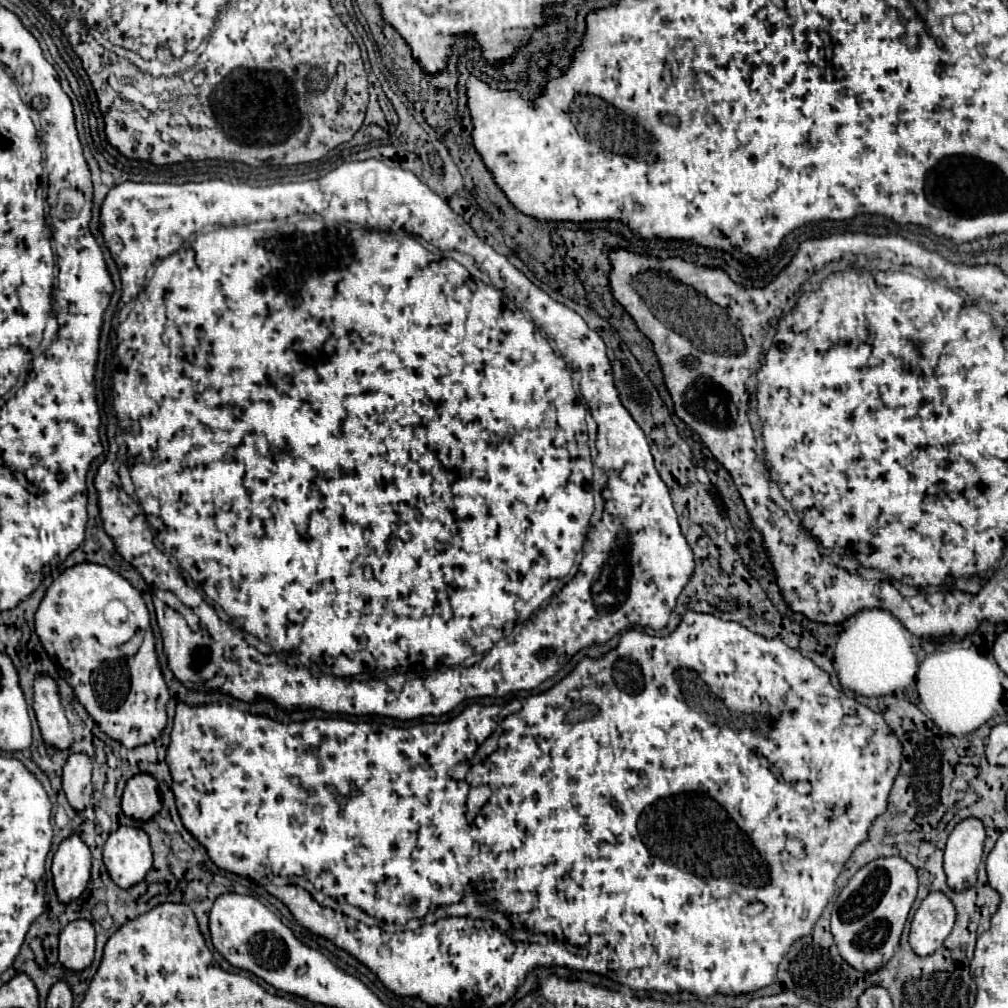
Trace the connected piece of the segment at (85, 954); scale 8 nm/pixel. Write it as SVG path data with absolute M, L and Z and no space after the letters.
M89 920L69 922L59 936L59 962L73 970L85 970L93 962L95 952L95 928Z

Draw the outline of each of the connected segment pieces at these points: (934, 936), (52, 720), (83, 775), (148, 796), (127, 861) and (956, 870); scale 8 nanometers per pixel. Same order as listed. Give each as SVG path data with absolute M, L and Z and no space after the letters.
M931 892L913 916L909 944L917 956L931 956L941 948L955 922L955 910L941 892Z
M47 674L35 676L33 710L37 714L39 728L41 728L45 742L49 742L51 746L61 746L61 750L65 750L73 744L71 726L69 726L65 710L61 706L59 686Z
M73 752L63 766L63 790L69 798L69 804L75 810L83 810L91 800L91 760L87 754Z
M135 774L123 792L123 812L133 820L151 820L161 810L157 782L149 774Z
M119 826L103 846L103 862L113 882L121 888L139 884L153 866L149 836L135 826Z
M965 818L949 834L943 854L943 870L949 888L961 892L977 882L977 866L983 854L985 828L977 818Z

